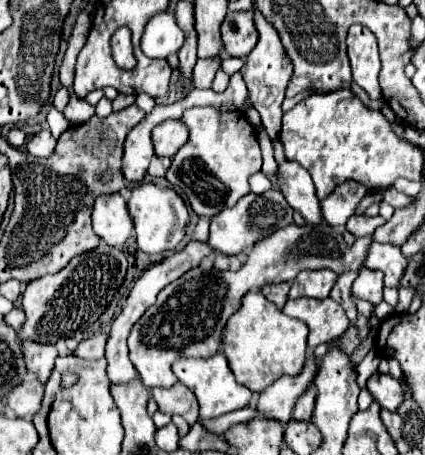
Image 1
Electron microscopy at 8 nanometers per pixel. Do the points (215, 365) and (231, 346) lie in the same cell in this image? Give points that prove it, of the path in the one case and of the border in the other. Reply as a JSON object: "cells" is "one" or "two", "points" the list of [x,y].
{"cells":"two","points":[[221,351],[228,359],[235,379],[253,393]]}

